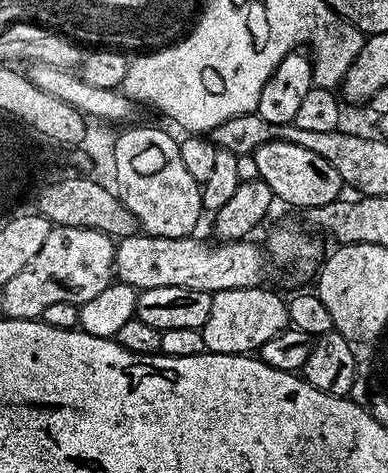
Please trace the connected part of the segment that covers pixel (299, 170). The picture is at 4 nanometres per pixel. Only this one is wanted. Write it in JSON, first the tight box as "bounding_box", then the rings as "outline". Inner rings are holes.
{"bounding_box":[253,141,343,211],"outline":[[[268,141],[253,152],[253,157],[261,181],[271,187],[278,202],[286,201],[299,211],[306,211],[322,207],[342,196],[343,186],[339,171],[335,171],[335,167],[327,163],[327,159],[315,155],[315,151],[307,151],[307,147],[299,147],[296,143],[286,141]]]}

